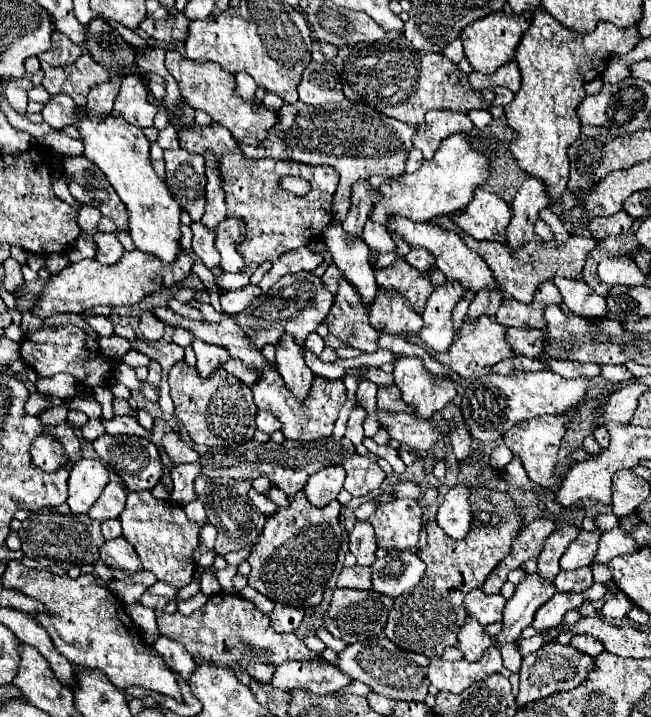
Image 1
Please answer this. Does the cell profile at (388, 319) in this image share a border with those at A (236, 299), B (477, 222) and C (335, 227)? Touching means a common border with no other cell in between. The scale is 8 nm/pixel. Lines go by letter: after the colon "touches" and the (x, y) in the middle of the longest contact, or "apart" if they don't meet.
A: apart
B: apart
C: touches (375, 295)

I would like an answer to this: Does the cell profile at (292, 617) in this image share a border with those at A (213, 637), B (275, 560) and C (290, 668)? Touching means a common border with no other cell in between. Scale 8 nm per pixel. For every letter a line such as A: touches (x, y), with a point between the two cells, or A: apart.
A: touches (276, 630)
B: touches (290, 606)
C: apart

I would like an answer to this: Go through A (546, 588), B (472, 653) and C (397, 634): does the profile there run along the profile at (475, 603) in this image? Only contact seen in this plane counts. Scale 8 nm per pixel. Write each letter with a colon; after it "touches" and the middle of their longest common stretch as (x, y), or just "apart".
A: touches (502, 612)
B: touches (476, 620)
C: touches (465, 596)

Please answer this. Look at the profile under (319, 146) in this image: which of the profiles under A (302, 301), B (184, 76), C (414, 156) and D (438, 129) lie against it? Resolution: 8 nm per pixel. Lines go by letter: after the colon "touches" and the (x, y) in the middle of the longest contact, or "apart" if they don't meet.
A: apart
B: touches (267, 134)
C: touches (405, 159)
D: touches (412, 136)

